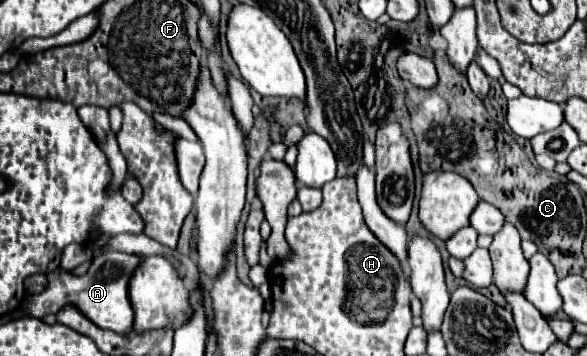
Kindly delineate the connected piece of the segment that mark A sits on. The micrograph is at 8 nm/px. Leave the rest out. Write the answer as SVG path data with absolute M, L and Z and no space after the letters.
M104 253L92 261L92 267L86 275L74 277L72 273L64 269L56 269L54 273L48 273L48 289L40 295L32 295L22 303L22 313L30 317L46 317L48 313L58 313L64 305L72 303L76 305L88 319L92 319L98 327L116 331L120 335L128 335L134 327L134 307L130 303L130 279L140 267L142 255L130 255L130 253Z

